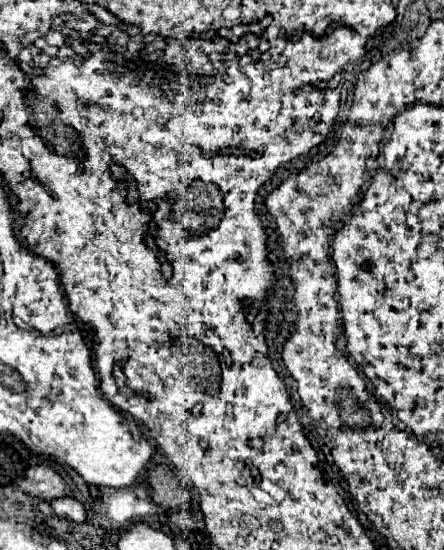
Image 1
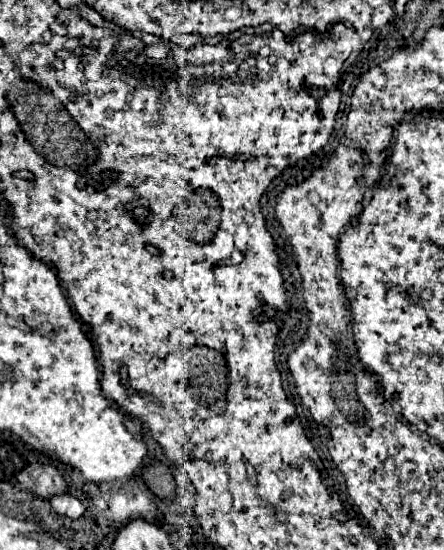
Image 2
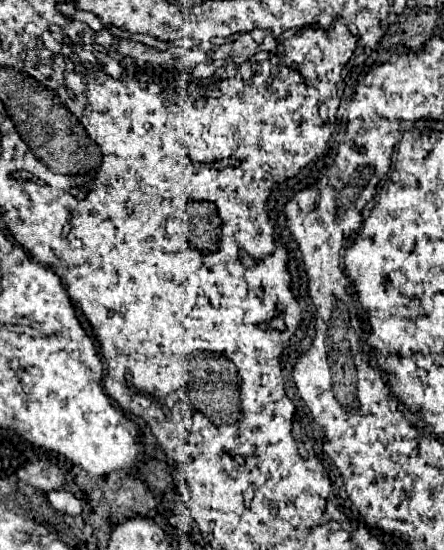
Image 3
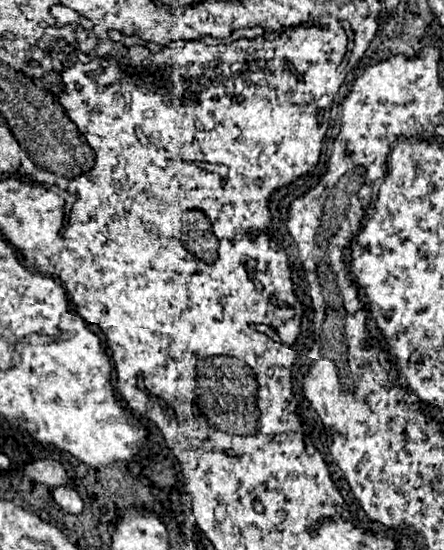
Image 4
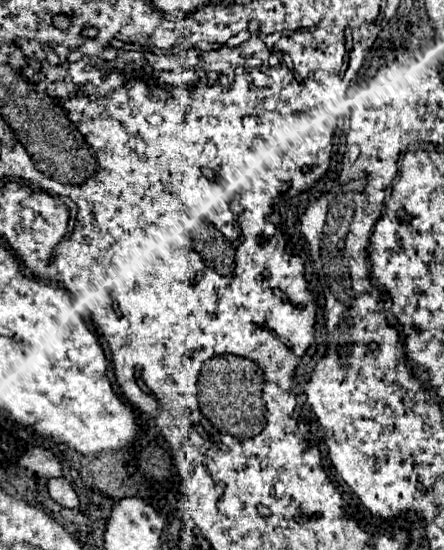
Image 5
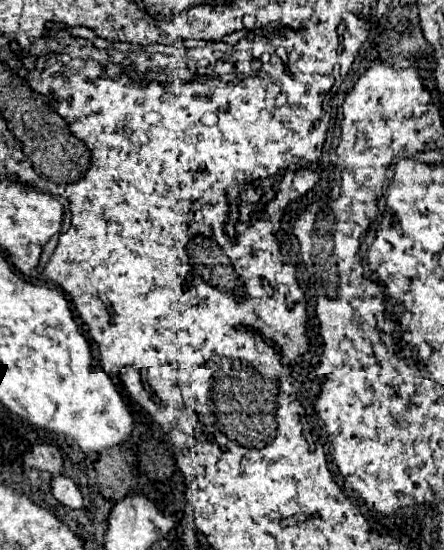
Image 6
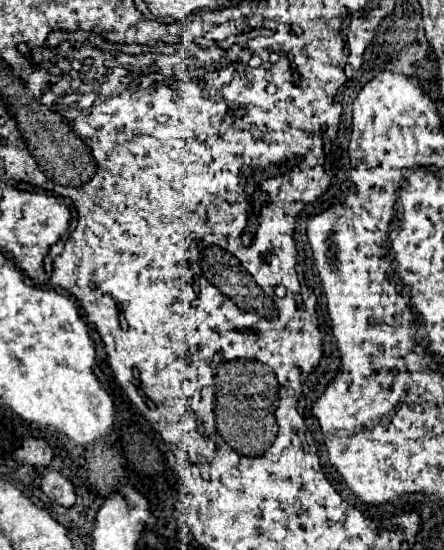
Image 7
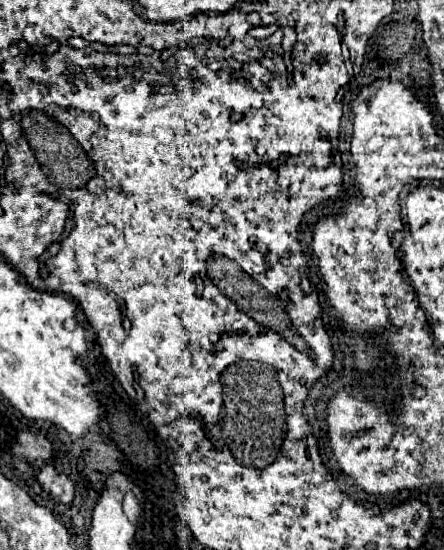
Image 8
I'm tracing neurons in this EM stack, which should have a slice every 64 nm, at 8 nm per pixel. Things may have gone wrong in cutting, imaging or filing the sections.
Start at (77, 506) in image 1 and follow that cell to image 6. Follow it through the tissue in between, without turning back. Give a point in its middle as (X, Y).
(65, 491)

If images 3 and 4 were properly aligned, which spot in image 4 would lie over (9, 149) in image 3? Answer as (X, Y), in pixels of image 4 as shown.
(3, 148)

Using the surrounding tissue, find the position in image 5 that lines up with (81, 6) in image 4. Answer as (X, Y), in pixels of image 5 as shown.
(84, 9)

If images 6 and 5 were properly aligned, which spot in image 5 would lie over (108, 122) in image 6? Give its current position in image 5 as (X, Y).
(113, 125)

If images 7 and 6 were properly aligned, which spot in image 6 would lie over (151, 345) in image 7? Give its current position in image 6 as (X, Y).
(143, 344)

